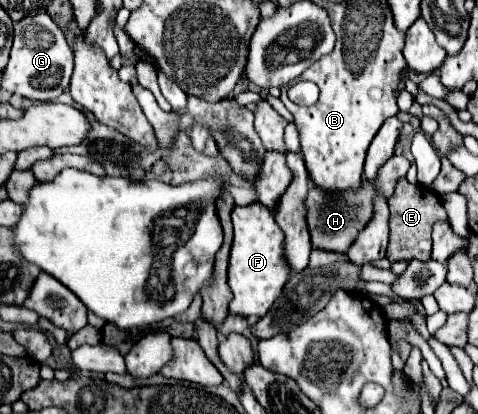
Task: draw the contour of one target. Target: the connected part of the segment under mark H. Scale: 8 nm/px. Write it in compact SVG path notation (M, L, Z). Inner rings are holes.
M363 180L363 188L359 192L333 194L331 198L327 192L309 184L309 196L305 204L307 204L307 224L313 246L321 250L347 252L349 246L355 242L359 230L363 230L373 216L373 184Z

